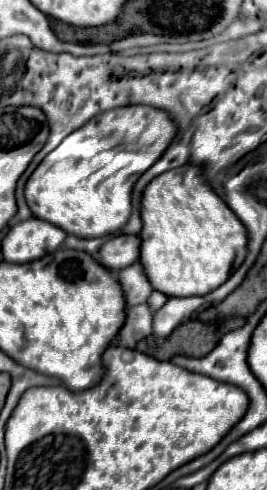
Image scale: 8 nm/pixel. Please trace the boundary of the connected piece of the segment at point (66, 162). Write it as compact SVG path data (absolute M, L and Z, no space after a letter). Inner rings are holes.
M123 106L91 118L49 152L25 184L31 214L77 238L101 238L121 230L131 214L131 190L137 178L153 166L177 132L163 110Z

